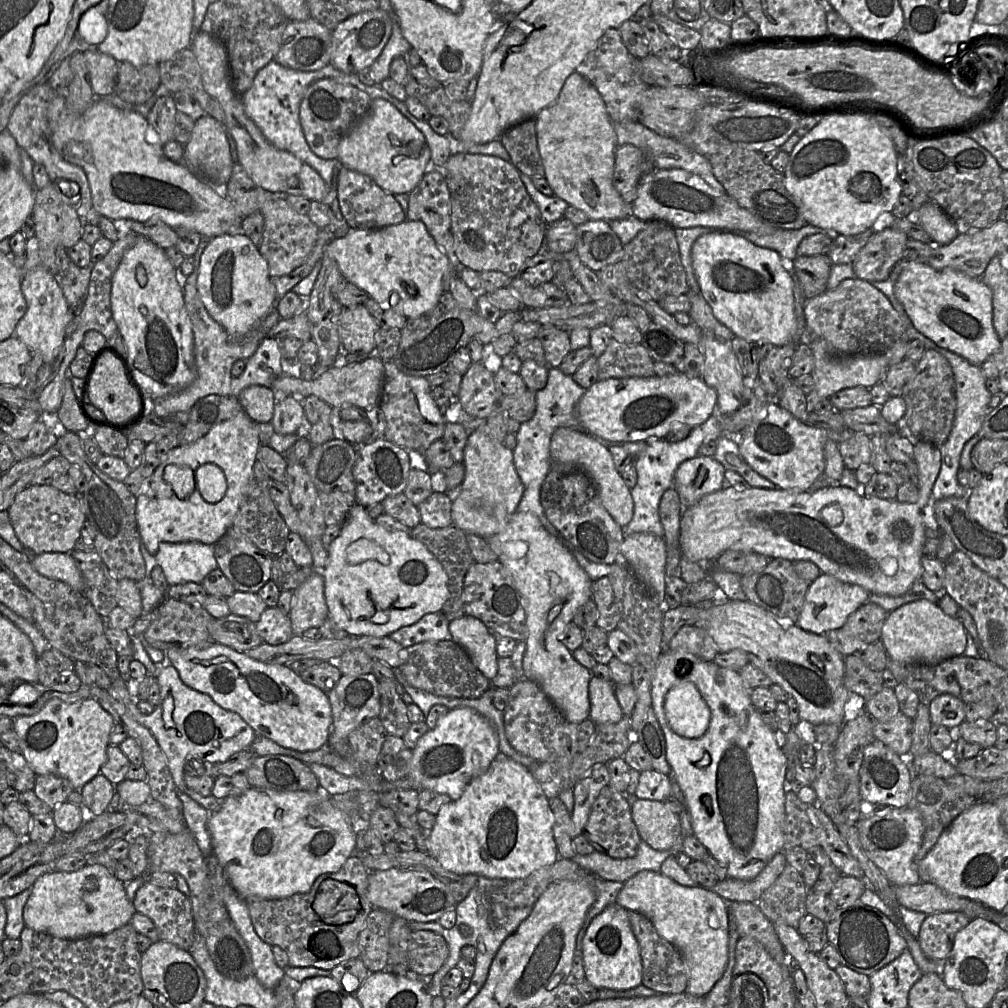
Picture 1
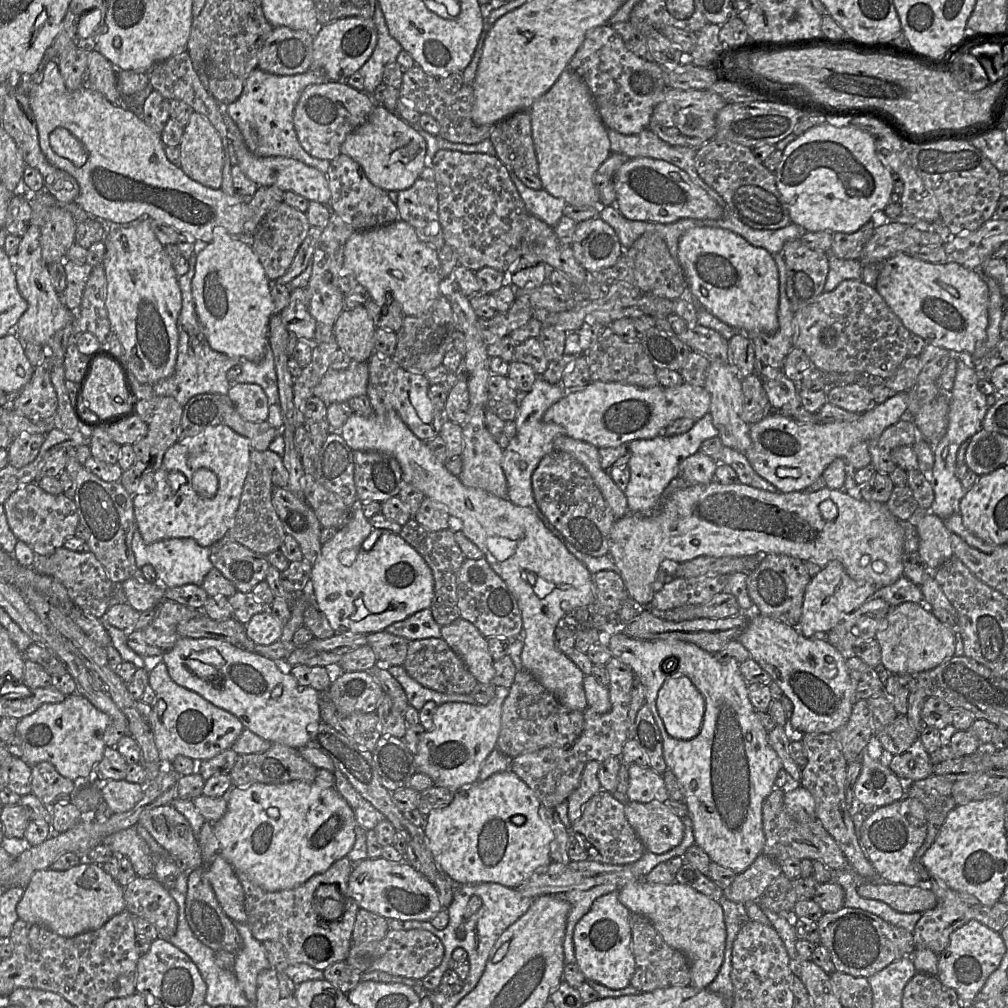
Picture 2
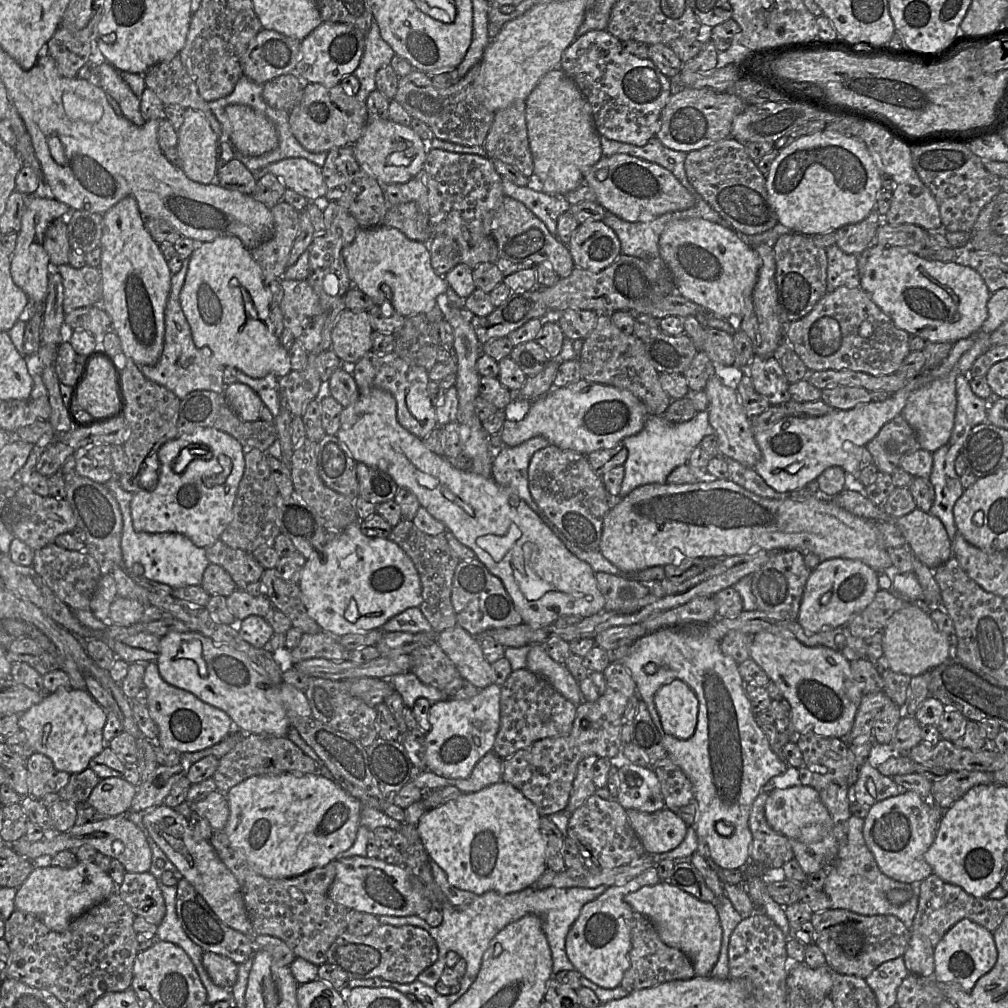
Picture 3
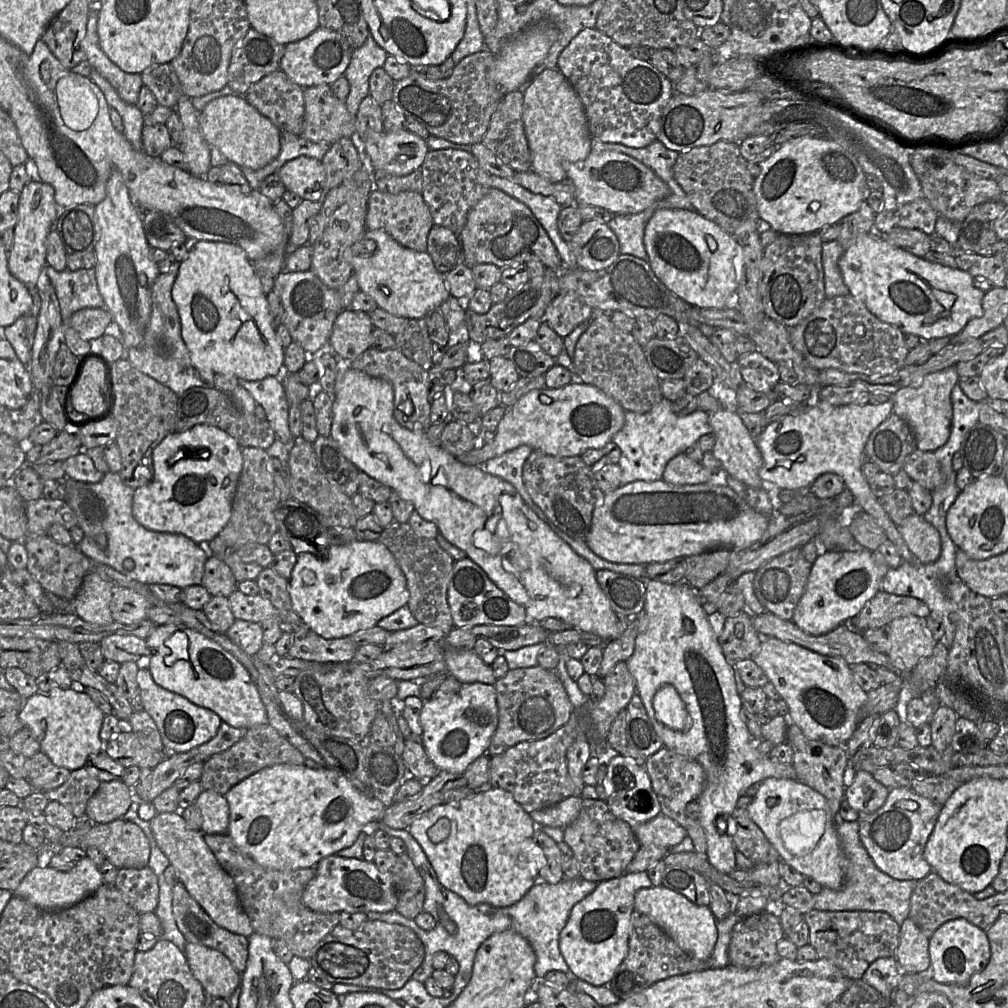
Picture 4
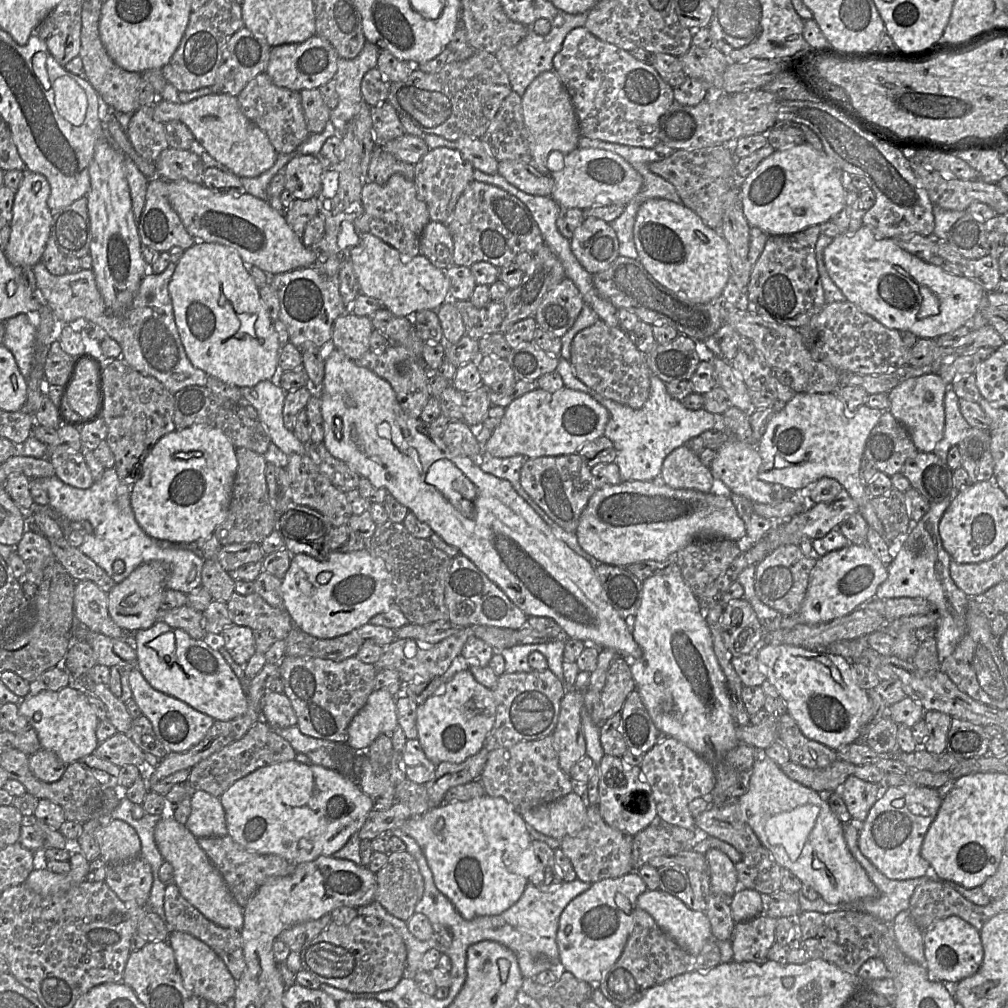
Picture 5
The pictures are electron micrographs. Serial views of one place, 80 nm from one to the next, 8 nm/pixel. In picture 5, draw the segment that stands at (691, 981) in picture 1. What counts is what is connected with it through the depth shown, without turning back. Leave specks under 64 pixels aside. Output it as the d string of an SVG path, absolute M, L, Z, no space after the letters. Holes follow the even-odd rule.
M659 889L646 890L640 894L637 898L637 908L650 914L658 926L689 954L698 955L705 943L713 938L711 924L705 912L694 911L678 898Z

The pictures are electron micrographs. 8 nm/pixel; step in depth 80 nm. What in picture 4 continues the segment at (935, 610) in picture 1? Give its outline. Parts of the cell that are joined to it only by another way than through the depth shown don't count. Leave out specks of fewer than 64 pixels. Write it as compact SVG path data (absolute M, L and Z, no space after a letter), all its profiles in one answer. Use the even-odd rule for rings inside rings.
M913 615L893 620L885 631L889 639L888 652L885 654L901 674L910 674L920 659L932 654L937 643L925 625L925 619Z

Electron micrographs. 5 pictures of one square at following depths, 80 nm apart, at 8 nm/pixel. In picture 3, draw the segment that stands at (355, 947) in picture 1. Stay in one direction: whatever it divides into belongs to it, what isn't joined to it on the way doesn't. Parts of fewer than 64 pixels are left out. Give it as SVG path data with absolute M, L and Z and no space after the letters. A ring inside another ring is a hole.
M215 832L209 843L236 877L255 935L277 937L287 944L295 957L318 967L326 964L327 951L335 940L347 931L349 911L347 907L333 902L328 895L336 876L336 861L298 876L268 878L257 873L249 865L246 857L232 847L224 832Z

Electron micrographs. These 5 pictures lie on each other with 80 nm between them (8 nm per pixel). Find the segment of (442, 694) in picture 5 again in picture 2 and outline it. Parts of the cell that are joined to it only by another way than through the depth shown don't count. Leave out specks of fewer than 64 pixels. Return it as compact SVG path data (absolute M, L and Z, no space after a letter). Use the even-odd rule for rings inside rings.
M495 687L495 697L486 705L447 702L438 705L433 716L433 727L425 731L414 755L415 771L428 775L434 786L454 792L478 781L481 766L497 748L501 729L502 706L509 688Z

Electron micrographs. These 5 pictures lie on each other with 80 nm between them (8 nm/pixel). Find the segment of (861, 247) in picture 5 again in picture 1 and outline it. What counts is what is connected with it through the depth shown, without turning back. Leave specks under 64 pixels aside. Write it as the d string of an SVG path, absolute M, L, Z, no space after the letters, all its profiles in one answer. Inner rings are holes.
M901 260L901 271L894 284L894 295L917 331L972 365L980 367L1000 347L1001 339L996 334L992 322L992 291L980 278L969 277L951 268L936 270L924 263Z

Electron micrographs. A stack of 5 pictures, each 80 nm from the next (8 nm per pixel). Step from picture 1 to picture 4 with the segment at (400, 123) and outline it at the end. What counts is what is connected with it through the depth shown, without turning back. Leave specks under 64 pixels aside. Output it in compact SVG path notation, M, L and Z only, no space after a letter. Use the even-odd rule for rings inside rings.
M407 129L372 133L365 138L365 152L373 169L394 176L419 169L429 150L426 140Z

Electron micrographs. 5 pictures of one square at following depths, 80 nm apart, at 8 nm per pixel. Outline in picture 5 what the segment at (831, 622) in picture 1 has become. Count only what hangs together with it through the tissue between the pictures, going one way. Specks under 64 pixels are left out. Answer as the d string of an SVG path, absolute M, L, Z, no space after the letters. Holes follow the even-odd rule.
M849 544L818 557L799 611L782 617L780 628L791 628L798 624L822 624L846 616L875 598L878 587L887 577L887 566L866 545Z

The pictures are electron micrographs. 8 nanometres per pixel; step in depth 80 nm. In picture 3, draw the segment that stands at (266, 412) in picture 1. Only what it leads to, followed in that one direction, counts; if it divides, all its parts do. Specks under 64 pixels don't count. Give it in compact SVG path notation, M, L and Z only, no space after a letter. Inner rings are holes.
M235 382L225 386L223 393L230 407L239 418L244 421L260 419L260 411L264 403L251 387Z

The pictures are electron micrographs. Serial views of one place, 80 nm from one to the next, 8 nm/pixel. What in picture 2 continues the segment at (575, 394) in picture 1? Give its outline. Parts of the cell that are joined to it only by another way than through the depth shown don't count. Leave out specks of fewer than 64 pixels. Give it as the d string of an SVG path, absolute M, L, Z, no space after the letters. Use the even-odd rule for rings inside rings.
M537 377L531 391L520 395L518 412L516 419L514 420L516 424L516 434L510 439L508 446L503 450L501 462L507 482L507 498L515 506L532 509L544 526L564 544L566 549L574 557L586 566L592 575L602 570L618 572L617 566L609 555L601 557L589 556L578 551L571 543L569 543L541 512L533 496L532 475L542 458L553 451L554 438L564 434L564 430L561 426L543 420L544 413L568 392L569 391L565 389L560 382L557 384L550 384L544 381L542 377Z

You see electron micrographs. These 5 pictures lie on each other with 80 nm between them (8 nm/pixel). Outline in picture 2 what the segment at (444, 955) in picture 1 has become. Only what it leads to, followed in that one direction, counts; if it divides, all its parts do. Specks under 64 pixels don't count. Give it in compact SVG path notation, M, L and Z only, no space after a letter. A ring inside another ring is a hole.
M393 930L386 936L373 942L353 944L345 962L361 974L381 971L394 976L422 980L438 967L444 958L444 946L441 940L426 930Z

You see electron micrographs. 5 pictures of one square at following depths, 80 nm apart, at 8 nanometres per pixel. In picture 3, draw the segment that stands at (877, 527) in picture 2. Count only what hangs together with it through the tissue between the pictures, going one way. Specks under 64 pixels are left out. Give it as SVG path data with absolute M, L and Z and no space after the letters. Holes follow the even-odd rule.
M721 479L637 487L605 515L599 546L626 578L650 567L677 565L686 558L725 558L758 550L810 552L821 561L855 559L879 574L892 566L887 549L879 545L875 523L853 515L832 499L768 499Z

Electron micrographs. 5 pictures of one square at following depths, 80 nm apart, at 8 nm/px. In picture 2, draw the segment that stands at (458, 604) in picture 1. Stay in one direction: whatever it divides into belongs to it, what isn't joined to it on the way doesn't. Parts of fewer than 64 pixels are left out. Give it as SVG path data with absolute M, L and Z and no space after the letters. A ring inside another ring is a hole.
M411 518L402 526L399 535L423 558L431 569L434 579L434 595L429 609L434 620L441 627L450 625L460 618L457 599L457 579L460 568L466 560L465 555L458 546L453 529L431 531Z

